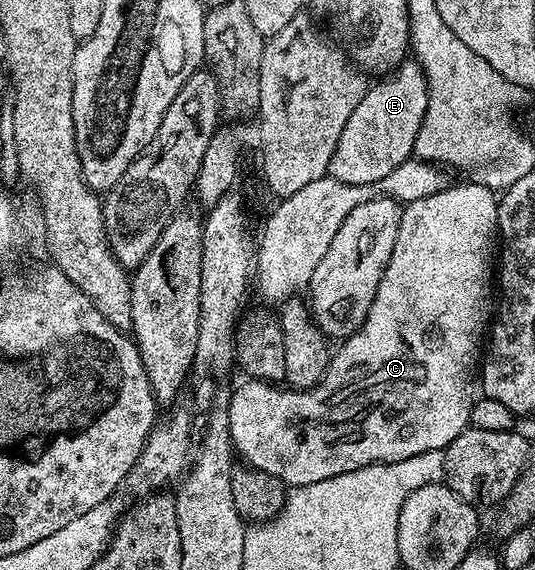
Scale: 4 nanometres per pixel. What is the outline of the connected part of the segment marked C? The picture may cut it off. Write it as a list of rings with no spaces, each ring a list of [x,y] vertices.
[[[466,181],[467,183],[459,183],[448,185],[443,191],[433,193],[432,196],[423,197],[421,200],[415,200],[412,203],[406,204],[403,207],[403,216],[401,217],[401,225],[397,233],[397,241],[393,245],[393,253],[387,262],[387,268],[383,270],[383,276],[379,282],[379,288],[375,294],[369,313],[365,317],[365,321],[354,333],[347,336],[342,340],[341,346],[343,347],[338,352],[337,350],[332,354],[331,362],[327,365],[327,372],[323,374],[323,380],[315,384],[310,389],[284,389],[282,386],[276,385],[274,382],[263,382],[260,379],[248,378],[245,383],[241,384],[236,391],[232,390],[229,395],[229,402],[227,404],[227,412],[229,413],[229,425],[231,426],[231,445],[236,456],[243,455],[242,462],[248,467],[256,467],[258,471],[264,471],[266,475],[273,476],[274,479],[279,480],[280,483],[286,485],[288,488],[304,487],[305,485],[313,485],[317,481],[325,481],[329,477],[337,477],[341,473],[349,473],[356,471],[362,467],[368,467],[374,463],[396,463],[397,461],[405,461],[405,457],[417,457],[426,451],[443,451],[445,447],[449,446],[458,434],[465,430],[471,421],[471,410],[477,398],[477,368],[481,363],[481,348],[485,343],[485,332],[489,327],[489,315],[487,319],[487,310],[492,310],[493,299],[490,299],[491,291],[493,295],[493,259],[491,263],[491,254],[496,254],[497,251],[497,232],[499,230],[499,199],[496,192],[491,188],[486,187],[484,183],[476,183],[474,181]]]

